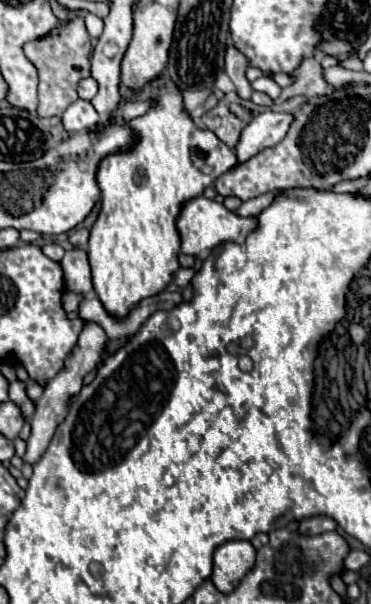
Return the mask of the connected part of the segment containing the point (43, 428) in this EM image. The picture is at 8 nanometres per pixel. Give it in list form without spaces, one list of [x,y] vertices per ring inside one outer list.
[[[85,320],[75,348],[65,358],[63,368],[47,382],[43,396],[37,400],[37,408],[35,408],[33,418],[31,418],[31,436],[27,440],[27,452],[23,456],[23,462],[33,466],[43,456],[43,452],[47,450],[47,446],[51,442],[51,434],[55,434],[55,426],[59,424],[59,418],[63,418],[63,414],[67,414],[67,402],[71,402],[71,398],[75,398],[75,394],[81,390],[83,376],[89,374],[91,370],[95,370],[95,366],[99,364],[99,358],[105,350],[105,344],[107,344],[107,334],[103,332],[103,328],[97,322]]]

